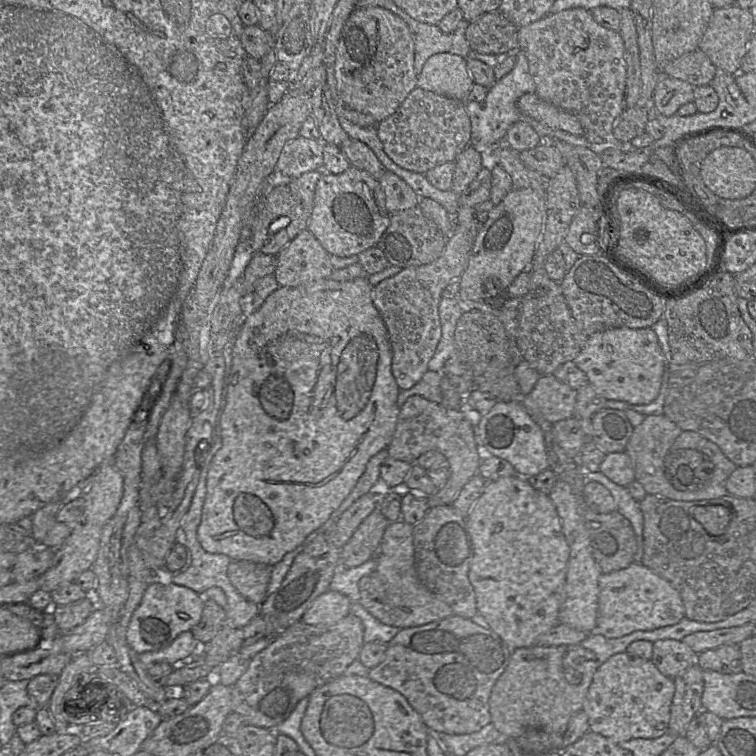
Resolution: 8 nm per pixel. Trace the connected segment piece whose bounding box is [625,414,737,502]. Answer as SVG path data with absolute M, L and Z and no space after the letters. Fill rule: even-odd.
M649 415L643 422L634 427L629 438L625 453L630 457L632 467L637 480L647 494L665 497L674 501L699 501L720 498L727 494L726 480L736 469L736 465L730 461L713 442L693 431L682 431L674 422L665 415ZM678 449L694 449L706 454L714 464L714 474L710 482L702 489L696 491L679 491L668 481L665 475L664 458L669 451Z

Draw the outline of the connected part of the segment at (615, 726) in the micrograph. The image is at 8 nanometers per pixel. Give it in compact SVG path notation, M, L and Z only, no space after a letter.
M617 653L596 670L581 710L588 716L589 731L616 744L636 738L654 739L669 732L674 693L674 680L663 675L651 660Z

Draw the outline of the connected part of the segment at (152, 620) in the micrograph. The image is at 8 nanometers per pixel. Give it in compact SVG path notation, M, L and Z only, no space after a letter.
M151 582L130 619L126 633L128 644L138 654L167 647L179 634L191 631L199 623L204 599L203 595L174 583Z

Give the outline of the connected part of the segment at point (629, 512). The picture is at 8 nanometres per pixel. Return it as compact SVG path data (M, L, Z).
M584 472L585 481L594 481L606 487L614 498L617 510L633 526L637 545L644 549L643 544L643 514L640 509L640 504L630 495L627 487L619 486L610 481L601 472Z

